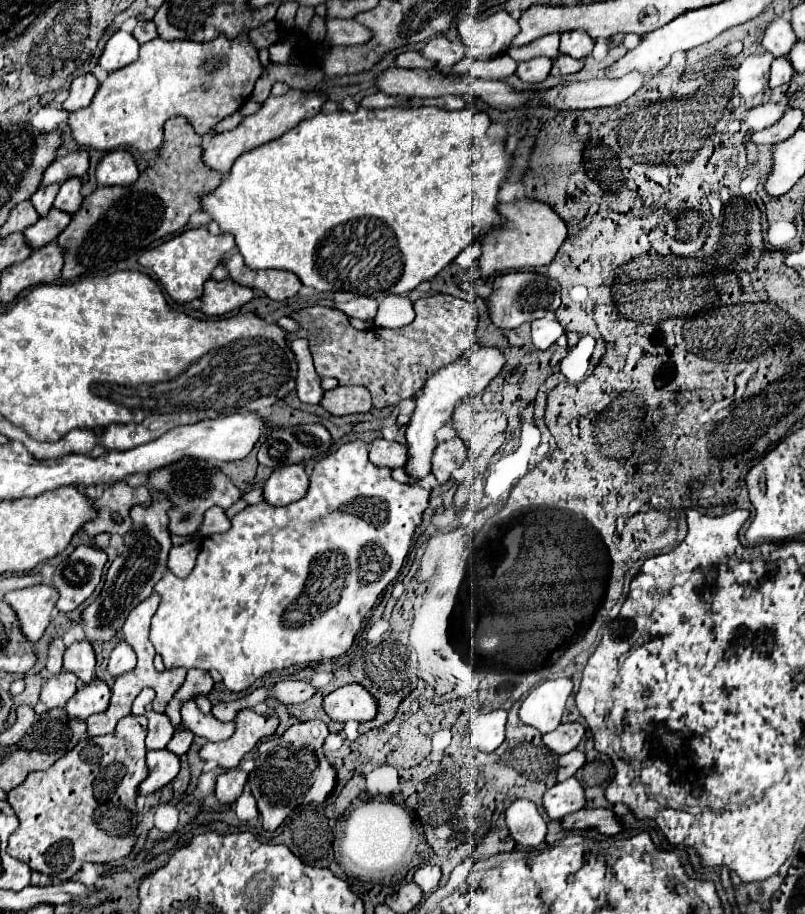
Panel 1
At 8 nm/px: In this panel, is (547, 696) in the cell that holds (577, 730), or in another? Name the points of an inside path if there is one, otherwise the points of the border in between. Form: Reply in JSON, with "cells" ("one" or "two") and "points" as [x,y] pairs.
{"cells":"two","points":[[542,733],[552,732],[553,730],[555,730],[555,728],[557,728],[557,726],[560,726],[562,724]]}

